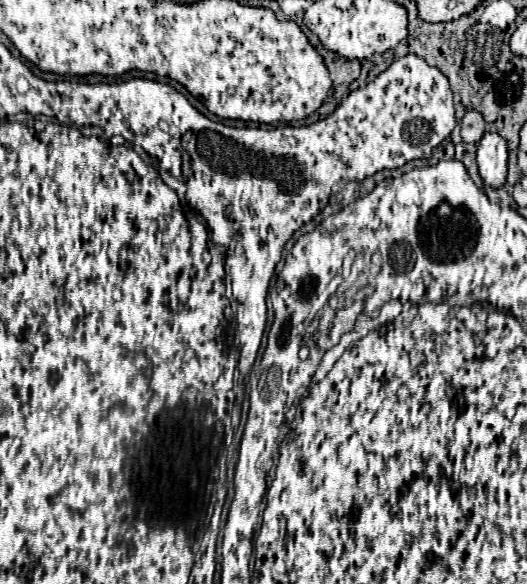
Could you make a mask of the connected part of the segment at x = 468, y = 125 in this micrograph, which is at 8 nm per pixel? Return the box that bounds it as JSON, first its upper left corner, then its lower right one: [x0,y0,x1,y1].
[460,110,484,144]

